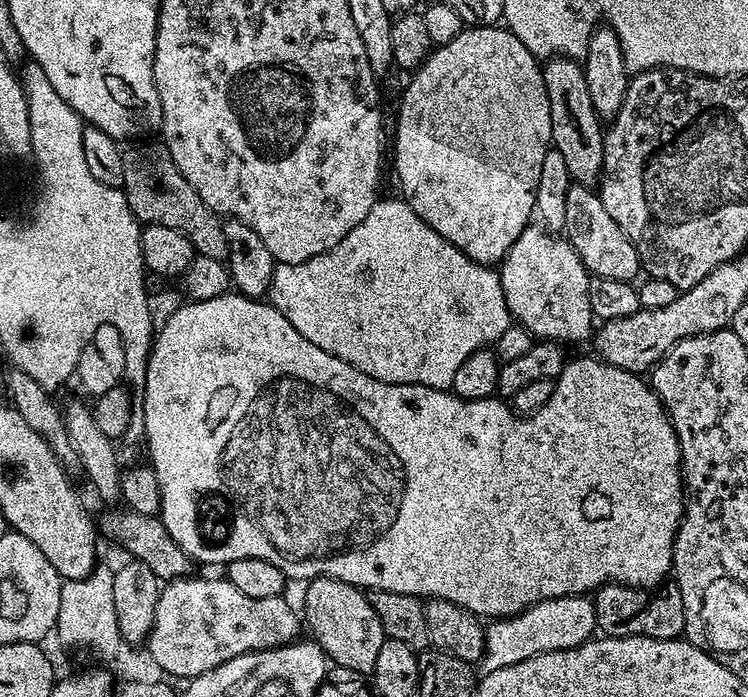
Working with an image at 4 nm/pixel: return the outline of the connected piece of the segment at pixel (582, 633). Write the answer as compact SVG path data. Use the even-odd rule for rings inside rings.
M587 595L550 598L531 604L524 612L519 612L516 616L496 618L487 625L484 634L483 671L502 670L502 666L514 666L518 662L526 662L526 658L534 658L538 654L546 654L554 650L570 650L574 646L593 639L596 631L596 606Z

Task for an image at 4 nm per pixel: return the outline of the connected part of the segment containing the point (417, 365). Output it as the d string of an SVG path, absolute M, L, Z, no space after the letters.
M402 198L377 199L370 214L366 214L366 218L362 218L362 222L358 222L358 226L354 226L354 230L350 230L350 234L346 234L346 238L342 238L338 246L306 262L276 264L266 296L286 318L286 322L290 322L290 326L294 326L294 330L298 330L298 334L306 338L306 342L314 342L318 350L326 350L326 354L334 354L334 358L350 362L350 366L362 370L362 374L370 374L370 378L378 378L387 384L417 384L441 390L451 389L454 374L458 374L458 366L462 366L462 362L466 362L466 358L470 358L470 354L476 349L495 345L499 336L514 324L512 311L506 306L506 298L502 294L499 271L495 267L474 262L466 254L462 254L458 246L446 242L446 238L442 238L438 230L430 230L430 226L426 226L426 222L422 222L422 218L418 218L418 214L414 214L412 207Z

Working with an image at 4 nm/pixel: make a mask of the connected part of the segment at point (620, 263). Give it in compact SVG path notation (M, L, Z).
M574 182L570 190L566 190L564 232L568 243L582 258L592 276L632 282L641 275L642 265L636 247L630 242L630 238L626 238L622 226L618 226L618 222L610 218L599 195L589 185Z

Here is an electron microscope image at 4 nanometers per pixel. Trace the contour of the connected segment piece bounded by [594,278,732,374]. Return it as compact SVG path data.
M702 278L698 286L681 291L674 298L674 302L670 302L670 306L662 306L662 310L641 308L640 311L626 318L603 321L599 325L600 329L597 332L595 329L594 332L595 355L615 368L621 368L633 374L644 374L682 338L729 327L732 320L726 318L726 308L724 308L724 318L722 318L722 308L718 308L720 302L710 298L708 294L702 294L704 290L714 290L714 288L702 288L704 284L706 284L706 278Z

